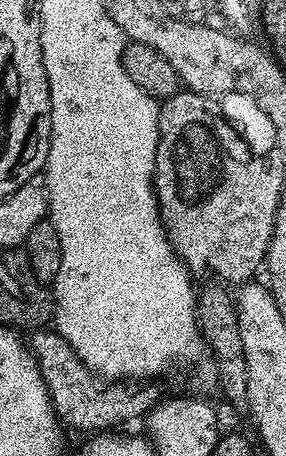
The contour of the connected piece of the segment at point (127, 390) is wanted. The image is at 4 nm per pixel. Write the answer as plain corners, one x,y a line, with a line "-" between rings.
37,330
32,333
31,351
49,391
53,411
66,429
78,428
84,434
97,434
112,429
113,424
144,417
159,400
156,383
102,382
71,350
67,341
56,330

